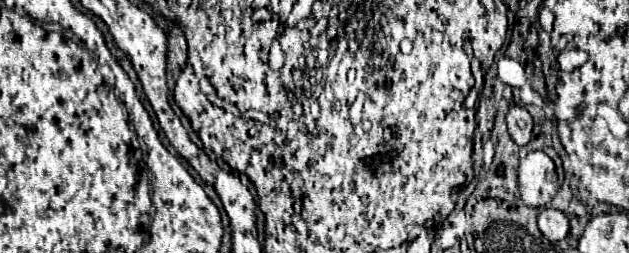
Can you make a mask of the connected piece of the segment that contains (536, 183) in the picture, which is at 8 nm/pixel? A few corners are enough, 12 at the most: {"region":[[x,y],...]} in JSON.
{"region":[[530,151],[518,169],[520,199],[546,207],[558,191],[552,159]]}

